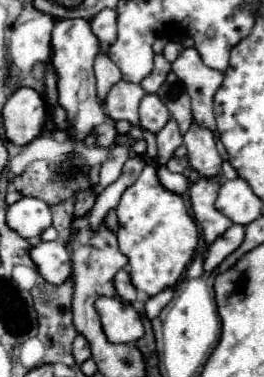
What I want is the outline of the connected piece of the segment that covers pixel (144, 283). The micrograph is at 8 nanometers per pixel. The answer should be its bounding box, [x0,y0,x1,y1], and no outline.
[115,155,197,297]

